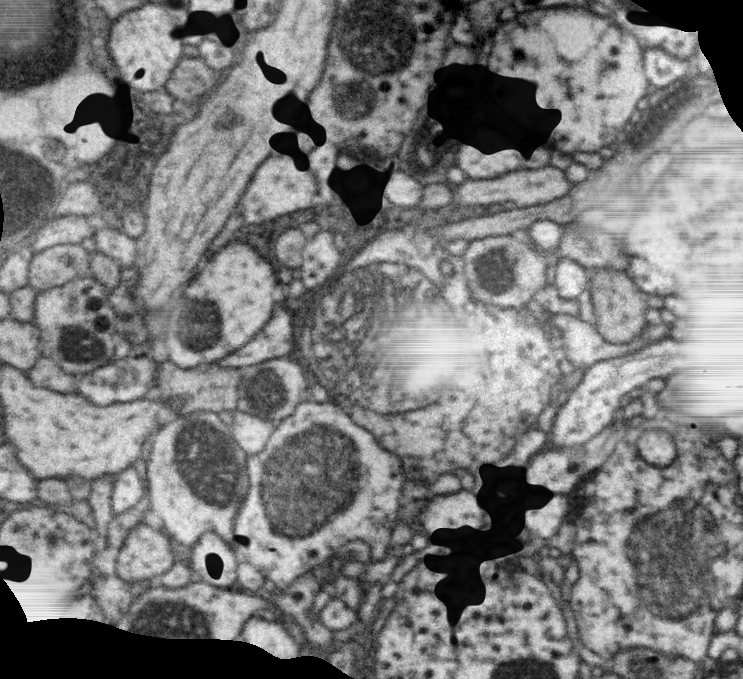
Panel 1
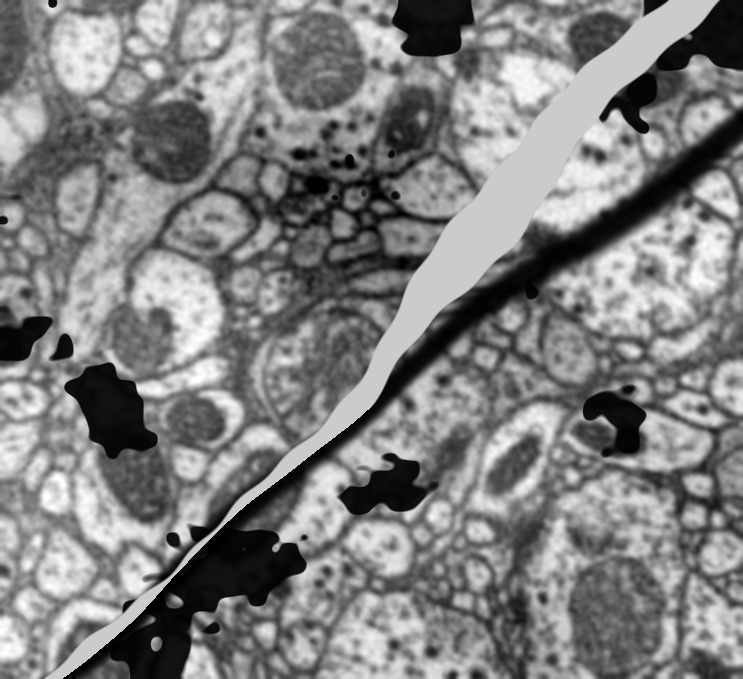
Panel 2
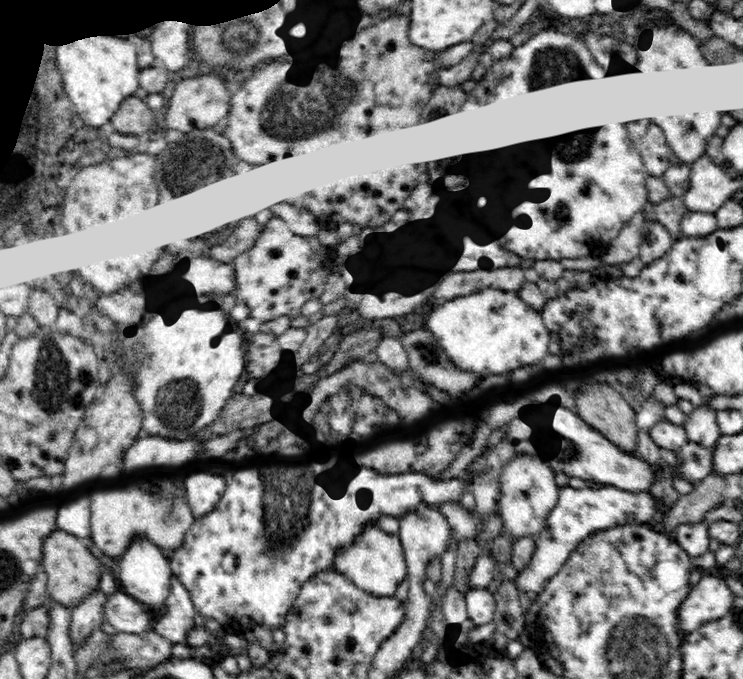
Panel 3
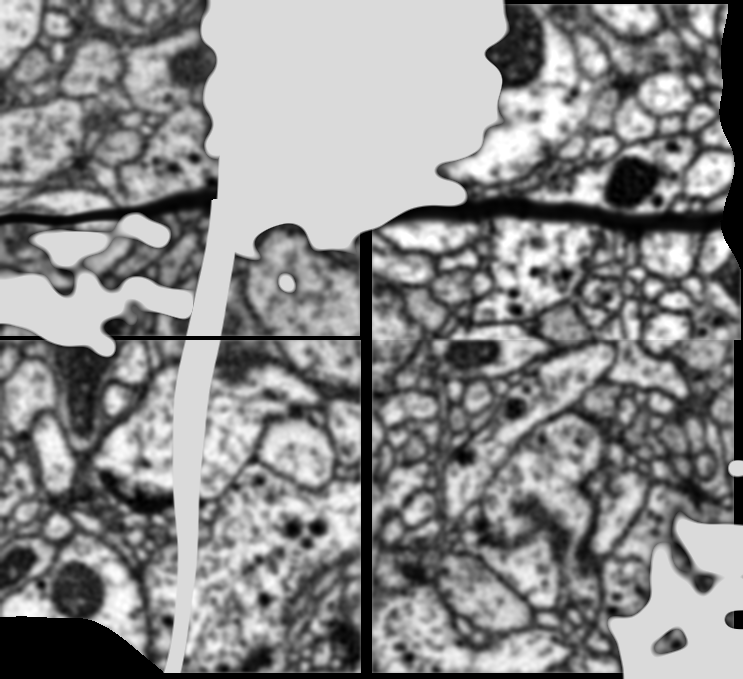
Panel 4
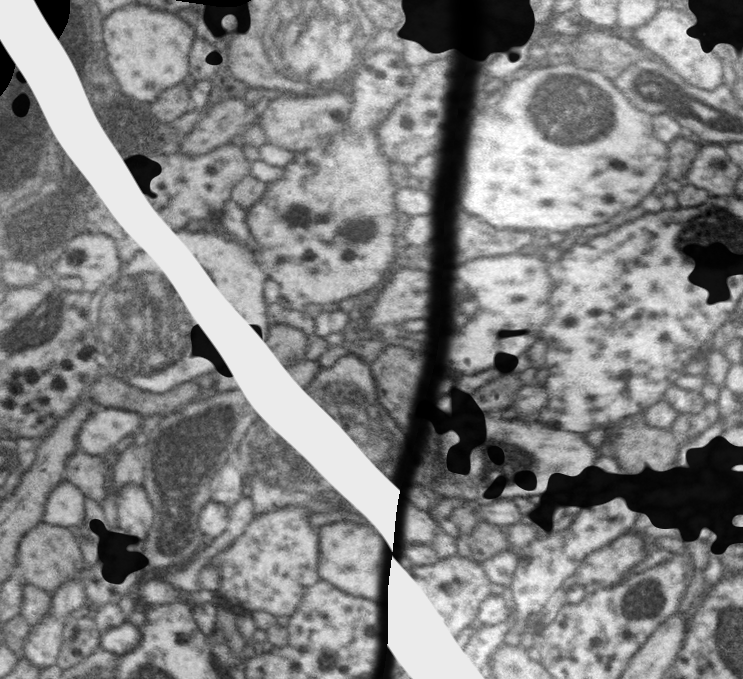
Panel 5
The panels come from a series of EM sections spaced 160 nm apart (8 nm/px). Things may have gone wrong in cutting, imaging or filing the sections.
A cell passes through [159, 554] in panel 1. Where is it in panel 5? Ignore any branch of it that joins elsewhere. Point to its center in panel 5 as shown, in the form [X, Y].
[49, 554]

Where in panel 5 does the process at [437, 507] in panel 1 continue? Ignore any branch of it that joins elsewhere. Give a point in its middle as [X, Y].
[364, 563]

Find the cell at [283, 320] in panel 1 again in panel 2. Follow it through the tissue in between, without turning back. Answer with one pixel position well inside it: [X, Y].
[206, 372]

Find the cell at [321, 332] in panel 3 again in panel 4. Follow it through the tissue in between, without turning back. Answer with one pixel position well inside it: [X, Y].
[83, 355]

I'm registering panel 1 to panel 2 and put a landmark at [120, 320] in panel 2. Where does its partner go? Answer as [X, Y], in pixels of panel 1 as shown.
[179, 298]

